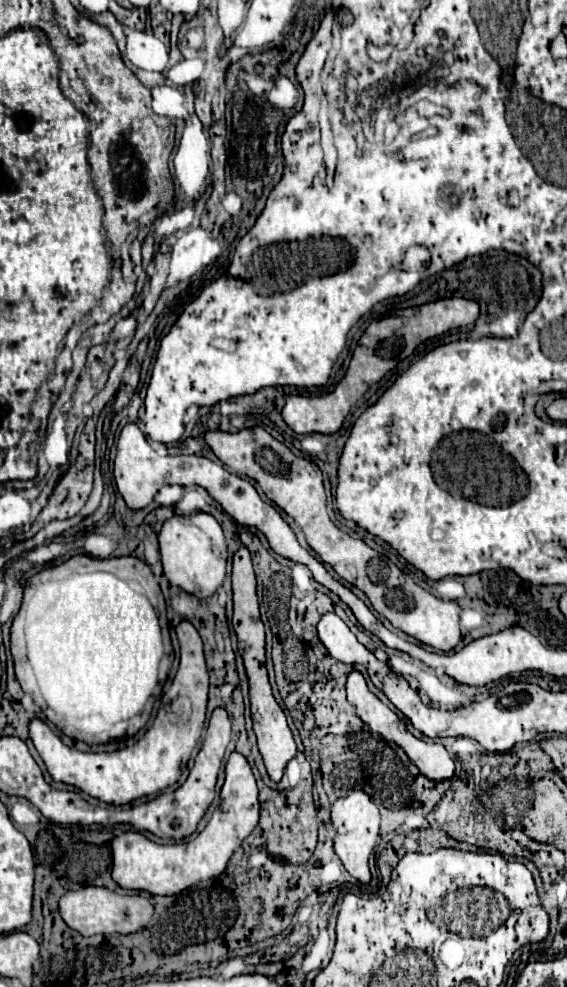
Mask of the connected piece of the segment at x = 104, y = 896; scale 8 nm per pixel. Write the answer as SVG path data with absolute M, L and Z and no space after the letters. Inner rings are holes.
M84 886L78 890L66 892L60 898L60 916L72 930L80 932L82 936L136 932L148 924L148 920L152 918L152 912L154 912L152 904L142 895L120 894L98 886Z

